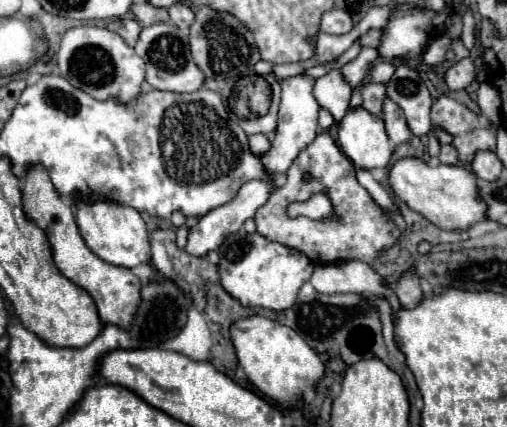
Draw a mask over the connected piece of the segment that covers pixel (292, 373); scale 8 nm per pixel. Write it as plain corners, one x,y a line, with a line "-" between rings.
254,315
250,319
236,321
230,329
232,343
250,383
262,391
266,397
278,401
280,405
296,407
302,401
306,389
316,389
318,381
324,377
324,363
312,351
312,347
292,329
270,321
266,317

